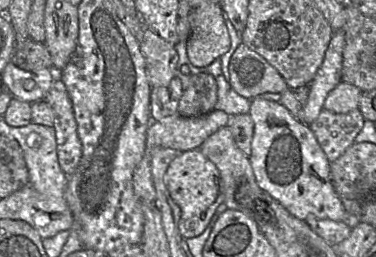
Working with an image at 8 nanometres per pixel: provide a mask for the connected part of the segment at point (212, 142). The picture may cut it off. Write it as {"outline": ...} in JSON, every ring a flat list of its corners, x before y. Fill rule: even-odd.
{"outline":[[228,126,210,135,199,147,200,152,209,159,220,172,224,204,233,210,246,212,236,200,235,192,241,178,254,179,249,156,235,144]]}

